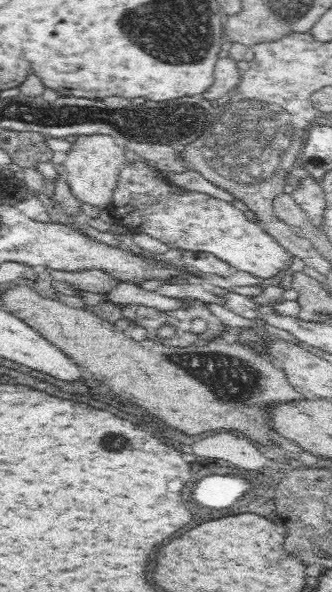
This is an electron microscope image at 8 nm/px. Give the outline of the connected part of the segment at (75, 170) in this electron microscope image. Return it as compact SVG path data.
M105 134L81 135L72 143L64 160L65 177L71 194L82 202L102 211L111 209L112 196L119 178L119 172L127 163L124 157L125 147L118 146L113 137Z

